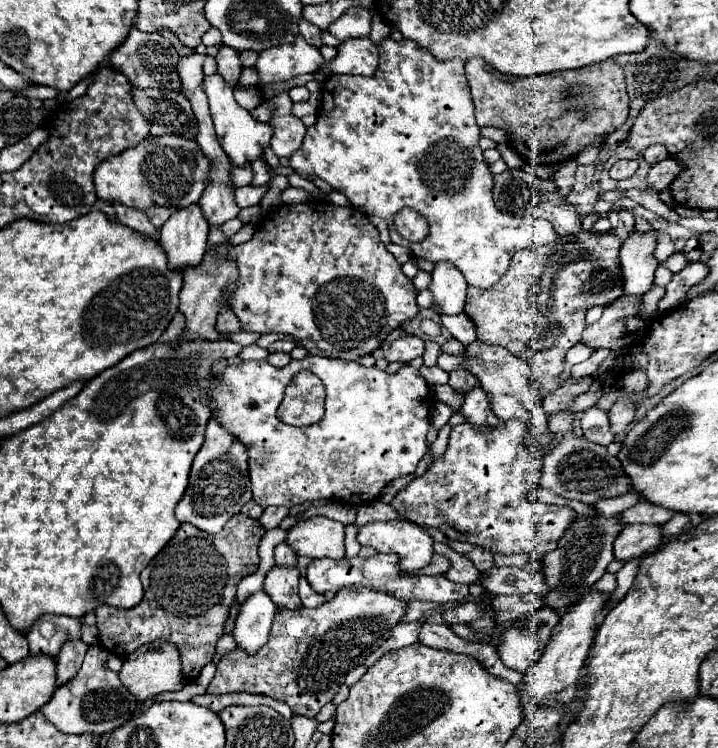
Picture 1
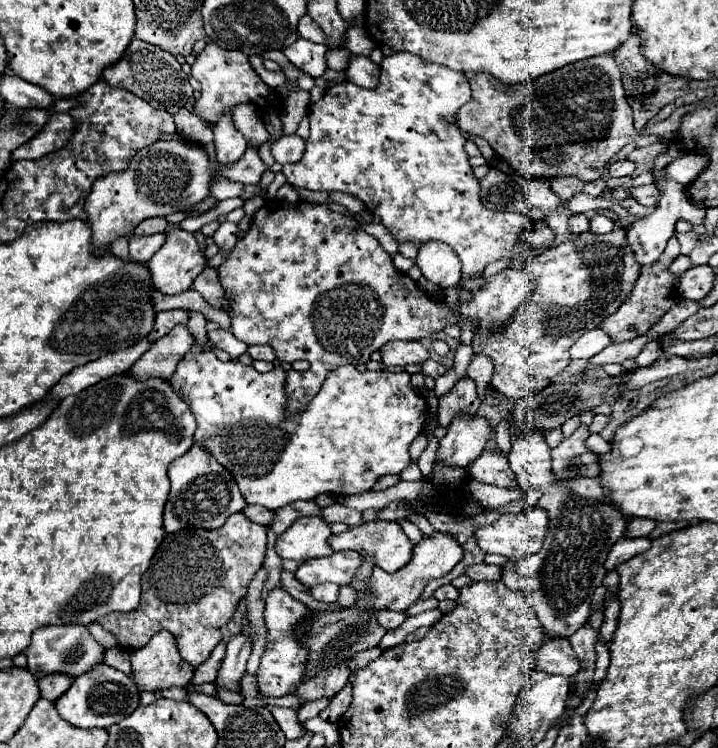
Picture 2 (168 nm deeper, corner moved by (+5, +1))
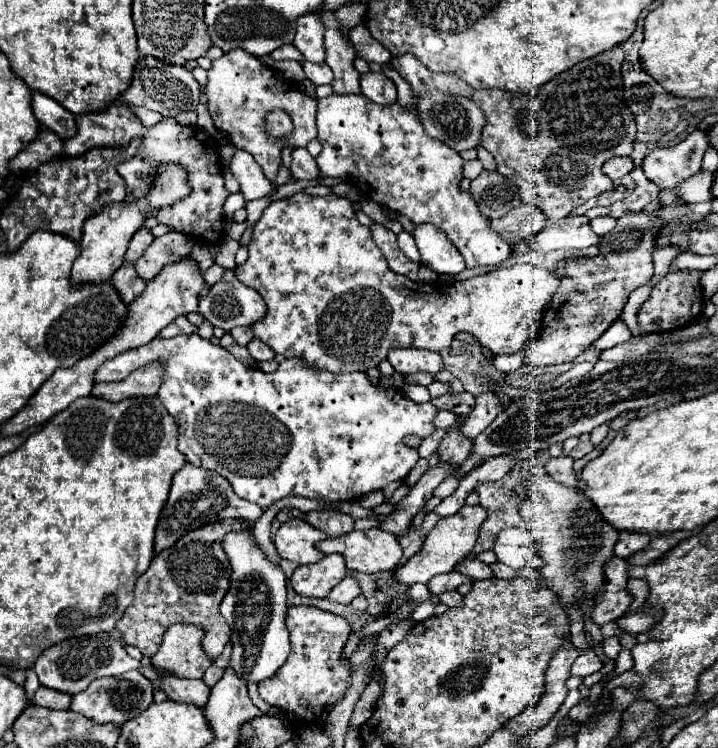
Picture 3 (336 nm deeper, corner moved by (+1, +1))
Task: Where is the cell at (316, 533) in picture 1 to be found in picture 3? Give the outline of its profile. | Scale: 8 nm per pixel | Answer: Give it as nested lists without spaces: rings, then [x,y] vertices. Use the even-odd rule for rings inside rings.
[[[291,519],[275,533],[275,547],[281,559],[295,561],[297,565],[309,565],[323,559],[323,553],[315,549],[323,539],[327,539],[323,531],[311,527],[303,519]]]

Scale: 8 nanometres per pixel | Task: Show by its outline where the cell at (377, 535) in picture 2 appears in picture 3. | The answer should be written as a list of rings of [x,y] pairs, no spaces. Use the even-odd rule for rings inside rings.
[[[379,527],[367,531],[351,531],[335,539],[325,539],[317,543],[317,549],[325,555],[343,555],[347,569],[361,573],[393,571],[403,557],[403,549],[395,535],[385,533]]]

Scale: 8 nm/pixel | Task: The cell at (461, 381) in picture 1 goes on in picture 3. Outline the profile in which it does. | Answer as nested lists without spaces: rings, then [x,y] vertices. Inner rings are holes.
[[[459,427],[451,429],[445,433],[445,437],[441,439],[441,445],[439,445],[439,461],[445,461],[449,463],[451,467],[459,467],[471,453],[471,447],[473,447],[473,441],[467,439],[467,437],[461,437],[459,433]]]

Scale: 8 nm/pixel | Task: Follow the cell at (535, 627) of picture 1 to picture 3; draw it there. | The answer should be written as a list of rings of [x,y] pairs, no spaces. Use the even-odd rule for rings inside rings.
[[[585,651],[581,653],[575,663],[573,663],[573,669],[571,669],[571,675],[579,675],[579,677],[587,677],[587,675],[593,675],[597,671],[603,669],[603,659],[595,653],[595,651]]]

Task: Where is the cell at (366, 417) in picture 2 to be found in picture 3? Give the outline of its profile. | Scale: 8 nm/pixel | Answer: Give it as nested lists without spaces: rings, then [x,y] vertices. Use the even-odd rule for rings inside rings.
[[[197,333],[193,335],[179,335],[173,339],[161,339],[155,337],[151,343],[139,347],[139,349],[131,349],[125,351],[121,355],[117,355],[115,359],[109,359],[107,363],[103,363],[95,375],[95,381],[121,381],[123,377],[127,377],[129,373],[137,371],[139,367],[151,365],[151,363],[161,363],[163,365],[163,385],[157,393],[157,397],[161,399],[161,403],[167,407],[169,415],[175,419],[177,429],[179,429],[179,451],[185,455],[187,463],[209,469],[219,473],[221,477],[225,477],[235,493],[251,503],[257,503],[263,509],[269,509],[275,501],[287,497],[287,495],[297,495],[297,497],[307,497],[307,499],[317,499],[317,501],[351,501],[351,499],[359,499],[371,491],[383,489],[385,485],[399,481],[403,477],[407,477],[407,473],[413,469],[413,465],[419,461],[419,453],[413,447],[407,447],[403,443],[405,435],[421,435],[421,438],[429,437],[435,427],[433,427],[433,419],[437,415],[437,409],[431,403],[415,403],[411,399],[407,399],[401,391],[395,391],[391,387],[381,387],[381,385],[373,385],[365,373],[357,371],[357,373],[343,373],[343,375],[335,375],[329,371],[321,371],[317,367],[311,367],[307,361],[303,359],[285,359],[279,369],[275,373],[263,373],[255,367],[245,367],[241,361],[237,361],[229,351],[225,351],[221,345],[213,345],[207,339],[201,339]]]

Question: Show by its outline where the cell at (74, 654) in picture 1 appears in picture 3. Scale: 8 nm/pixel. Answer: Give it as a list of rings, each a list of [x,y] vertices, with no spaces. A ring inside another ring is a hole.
[[[39,687],[33,703],[39,707],[47,707],[47,709],[69,709],[71,695],[63,695],[61,691],[51,691],[51,689]]]

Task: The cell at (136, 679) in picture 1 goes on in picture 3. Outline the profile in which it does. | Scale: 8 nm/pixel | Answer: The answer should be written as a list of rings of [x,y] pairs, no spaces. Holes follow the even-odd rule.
[[[171,625],[163,637],[163,645],[153,655],[153,667],[161,667],[179,677],[201,679],[213,663],[201,645],[203,637],[203,627]]]

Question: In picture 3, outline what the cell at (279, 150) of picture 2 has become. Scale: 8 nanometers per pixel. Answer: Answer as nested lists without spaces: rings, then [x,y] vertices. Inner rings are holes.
[[[295,149],[293,151],[293,161],[291,161],[291,175],[295,179],[305,179],[305,181],[317,181],[321,177],[321,171],[315,163],[315,159],[309,155],[307,149]]]

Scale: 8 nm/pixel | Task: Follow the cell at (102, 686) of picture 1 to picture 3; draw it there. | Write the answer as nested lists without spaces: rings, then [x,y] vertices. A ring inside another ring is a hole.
[[[129,671],[127,679],[125,677],[107,677],[107,679],[97,679],[87,687],[87,691],[79,693],[71,701],[71,711],[77,711],[81,715],[87,715],[87,719],[93,719],[97,723],[127,723],[129,719],[141,715],[151,705],[151,695],[153,695],[153,685],[151,681],[139,673],[139,671]]]

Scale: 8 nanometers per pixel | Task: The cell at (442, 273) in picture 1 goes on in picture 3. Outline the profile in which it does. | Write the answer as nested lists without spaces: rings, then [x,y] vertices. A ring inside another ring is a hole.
[[[431,223],[415,225],[413,237],[421,251],[421,263],[427,265],[429,269],[437,271],[439,275],[441,273],[457,275],[465,269],[463,257],[439,227],[433,227]]]

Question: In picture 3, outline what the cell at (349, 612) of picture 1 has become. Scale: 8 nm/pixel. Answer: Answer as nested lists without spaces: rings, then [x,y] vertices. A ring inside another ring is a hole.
[[[463,505],[455,515],[439,519],[439,523],[435,525],[435,529],[427,535],[423,549],[411,557],[403,567],[399,567],[395,571],[397,581],[405,583],[405,585],[413,585],[413,583],[429,583],[431,577],[439,575],[439,573],[449,573],[455,569],[455,565],[465,559],[467,555],[471,555],[477,535],[479,535],[479,527],[481,523],[487,519],[487,511],[481,505]]]

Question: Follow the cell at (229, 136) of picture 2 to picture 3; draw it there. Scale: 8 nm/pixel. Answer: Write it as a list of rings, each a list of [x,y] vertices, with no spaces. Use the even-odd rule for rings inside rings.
[[[235,149],[233,161],[231,161],[231,171],[241,185],[241,195],[245,197],[245,201],[267,197],[275,189],[273,183],[263,175],[261,167],[255,163],[255,159],[247,151]]]

